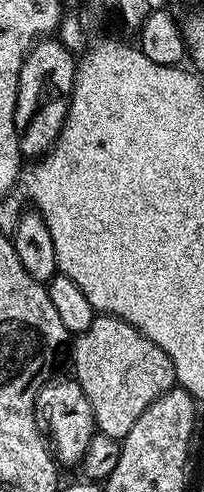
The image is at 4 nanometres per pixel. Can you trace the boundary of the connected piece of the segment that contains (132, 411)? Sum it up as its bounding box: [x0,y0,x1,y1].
[70,315,177,438]

